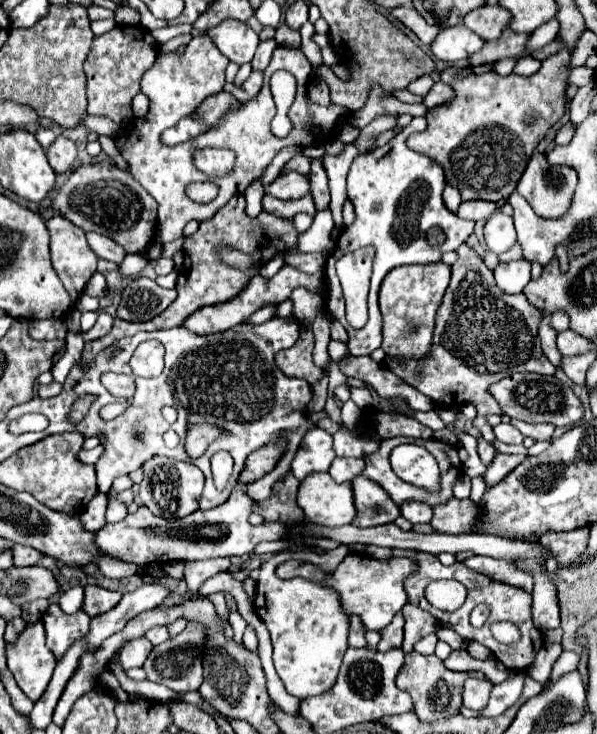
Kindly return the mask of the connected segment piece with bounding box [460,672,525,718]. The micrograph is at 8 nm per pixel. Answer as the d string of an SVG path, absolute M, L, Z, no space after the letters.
M511 672L503 684L495 685L485 710L471 710L462 705L460 713L465 717L496 717L503 714L520 697L523 689L523 672Z

